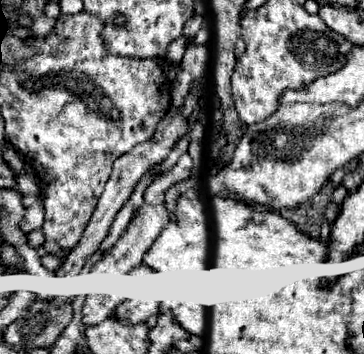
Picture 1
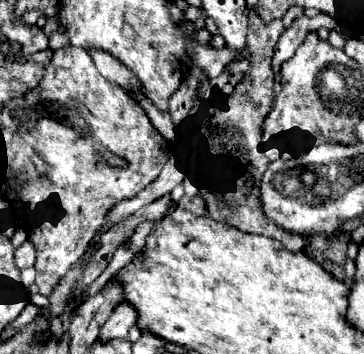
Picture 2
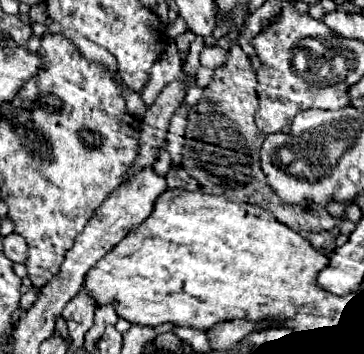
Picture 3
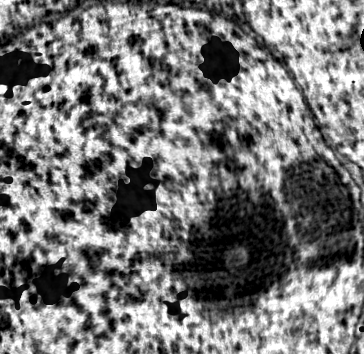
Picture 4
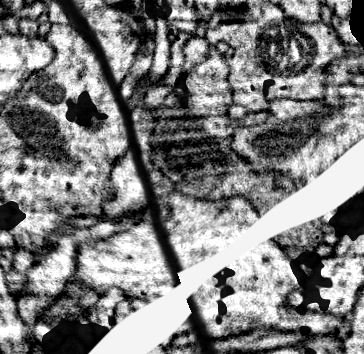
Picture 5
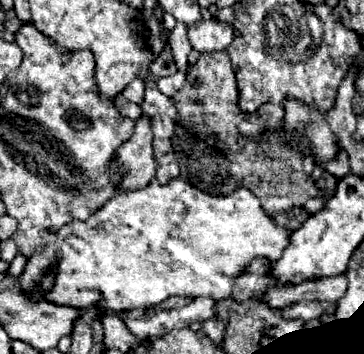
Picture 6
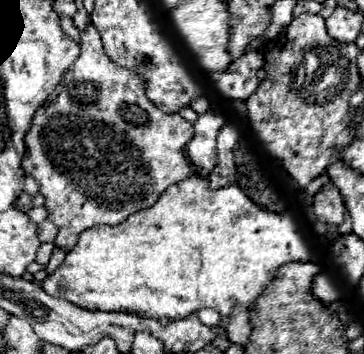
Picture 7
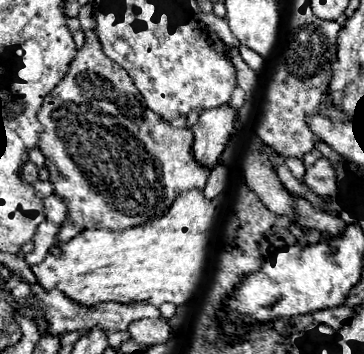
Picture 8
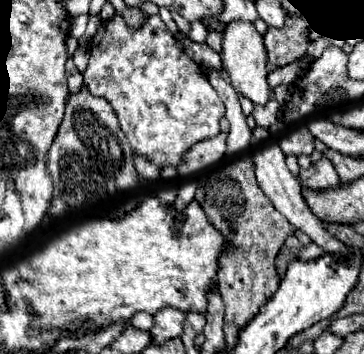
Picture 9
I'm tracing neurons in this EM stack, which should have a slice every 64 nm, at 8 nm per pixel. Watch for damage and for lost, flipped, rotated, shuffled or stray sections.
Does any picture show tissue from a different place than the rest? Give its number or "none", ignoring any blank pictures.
4

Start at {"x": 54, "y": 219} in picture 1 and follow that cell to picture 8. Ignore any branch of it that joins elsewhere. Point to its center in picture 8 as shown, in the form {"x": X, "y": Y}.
{"x": 115, "y": 157}

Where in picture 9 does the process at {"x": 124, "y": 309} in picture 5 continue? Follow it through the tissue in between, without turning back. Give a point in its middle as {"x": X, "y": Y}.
{"x": 131, "y": 342}

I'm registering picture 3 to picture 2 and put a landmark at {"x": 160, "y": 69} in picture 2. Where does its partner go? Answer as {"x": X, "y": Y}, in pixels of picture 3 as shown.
{"x": 137, "y": 51}

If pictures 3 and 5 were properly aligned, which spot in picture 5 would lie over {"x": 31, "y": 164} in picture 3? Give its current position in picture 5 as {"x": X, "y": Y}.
{"x": 23, "y": 143}

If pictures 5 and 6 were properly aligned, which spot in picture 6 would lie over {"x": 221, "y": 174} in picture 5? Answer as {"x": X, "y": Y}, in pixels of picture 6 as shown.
{"x": 221, "y": 167}

